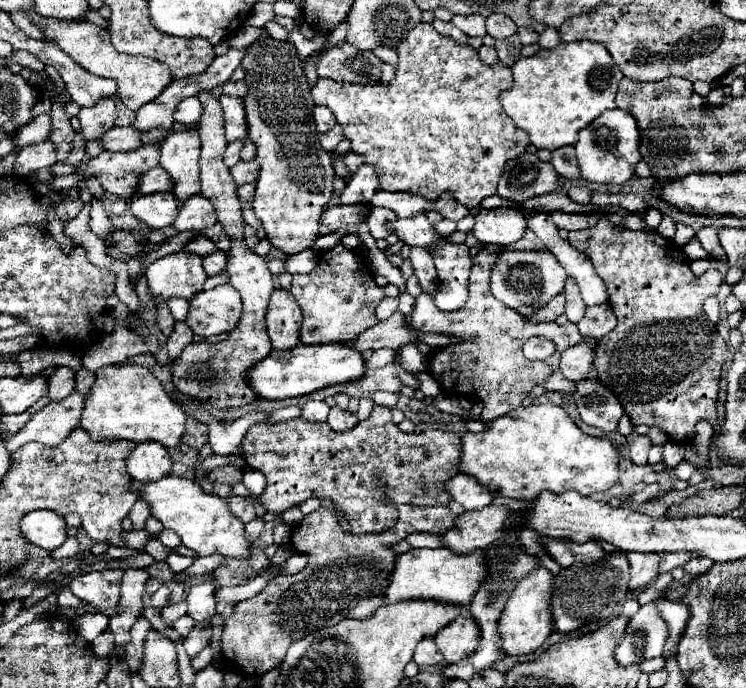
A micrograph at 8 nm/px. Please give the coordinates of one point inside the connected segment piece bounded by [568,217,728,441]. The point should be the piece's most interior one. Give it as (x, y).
(663, 361)

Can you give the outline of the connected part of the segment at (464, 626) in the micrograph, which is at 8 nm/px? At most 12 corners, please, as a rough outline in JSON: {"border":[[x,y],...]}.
{"border":[[462,611],[434,641],[446,663],[476,651],[480,629]]}

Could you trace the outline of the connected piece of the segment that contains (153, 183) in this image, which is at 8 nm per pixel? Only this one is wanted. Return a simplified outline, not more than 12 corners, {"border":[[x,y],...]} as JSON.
{"border":[[162,167],[142,173],[140,195],[170,191],[174,183]]}

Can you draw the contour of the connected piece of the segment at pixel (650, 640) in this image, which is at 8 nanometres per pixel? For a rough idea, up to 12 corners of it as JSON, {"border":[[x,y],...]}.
{"border":[[654,603],[630,619],[616,659],[640,665],[668,639]]}

